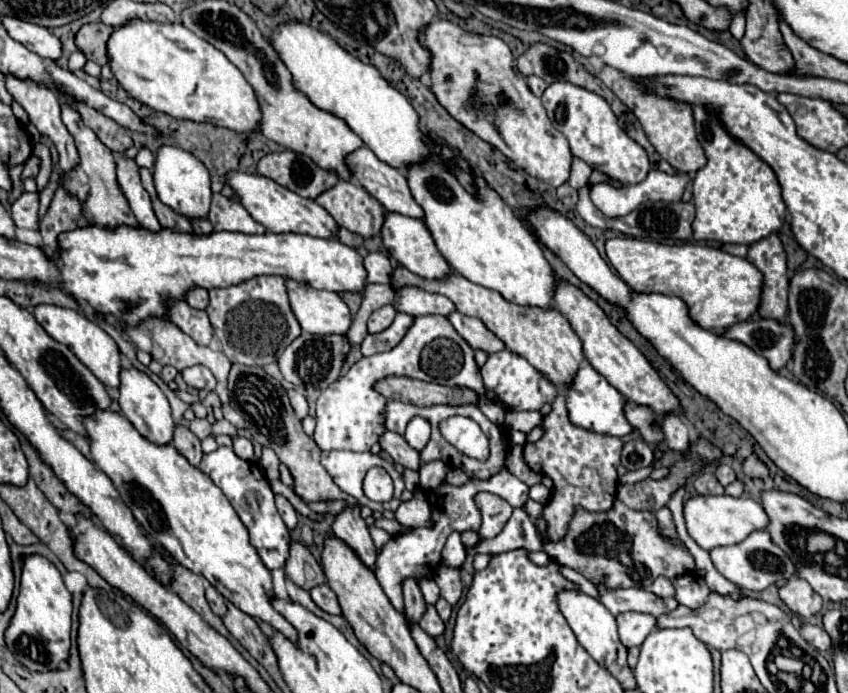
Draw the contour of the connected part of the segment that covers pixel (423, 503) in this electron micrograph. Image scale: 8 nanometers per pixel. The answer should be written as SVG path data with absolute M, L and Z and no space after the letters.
M420 487L414 491L414 497L410 501L400 503L400 507L396 509L396 521L400 521L406 527L432 527L434 525L430 517L428 497Z

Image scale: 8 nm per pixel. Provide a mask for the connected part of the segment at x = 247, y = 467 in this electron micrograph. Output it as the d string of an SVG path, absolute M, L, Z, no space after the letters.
M218 447L216 451L208 453L202 457L200 471L204 471L228 497L232 503L234 511L250 531L250 543L258 551L262 563L268 569L278 569L284 567L284 559L288 559L288 543L290 543L290 533L276 511L274 505L274 493L266 481L266 475L262 471L256 471L252 463L240 459L232 447Z

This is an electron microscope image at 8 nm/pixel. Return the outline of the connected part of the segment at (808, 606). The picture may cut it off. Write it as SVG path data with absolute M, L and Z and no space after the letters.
M800 577L780 587L780 599L790 611L800 615L802 619L810 619L822 609L822 597Z

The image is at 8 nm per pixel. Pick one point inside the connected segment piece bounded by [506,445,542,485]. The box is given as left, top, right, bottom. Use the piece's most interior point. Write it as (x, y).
(515, 464)

